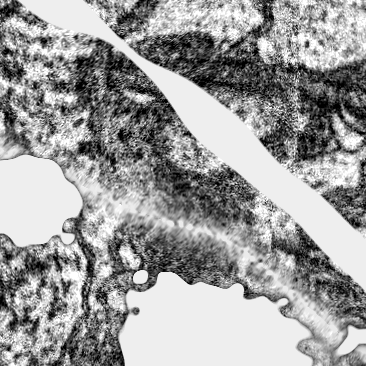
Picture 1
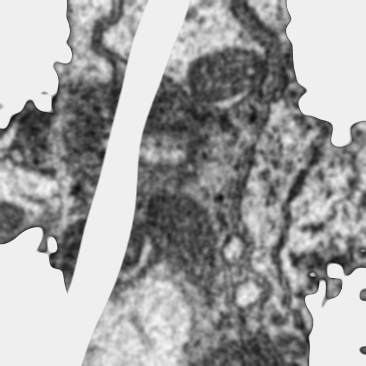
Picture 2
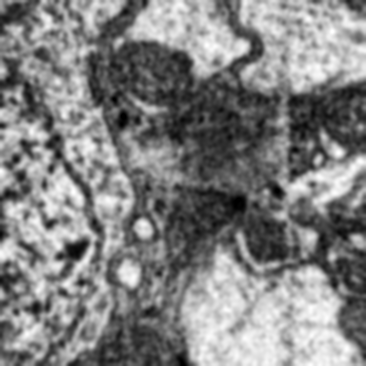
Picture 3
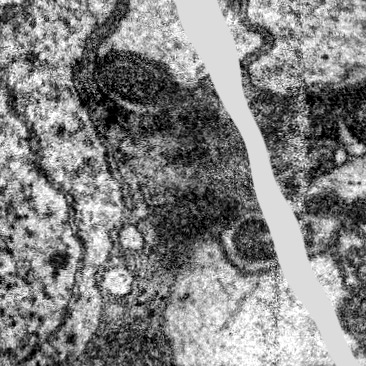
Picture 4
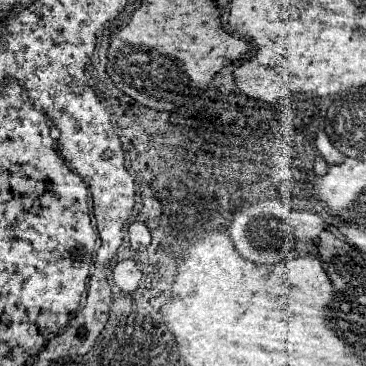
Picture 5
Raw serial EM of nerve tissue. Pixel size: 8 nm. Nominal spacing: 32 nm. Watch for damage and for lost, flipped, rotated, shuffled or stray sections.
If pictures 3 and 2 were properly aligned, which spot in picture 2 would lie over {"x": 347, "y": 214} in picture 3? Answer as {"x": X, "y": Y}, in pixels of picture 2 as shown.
{"x": 0, "y": 219}

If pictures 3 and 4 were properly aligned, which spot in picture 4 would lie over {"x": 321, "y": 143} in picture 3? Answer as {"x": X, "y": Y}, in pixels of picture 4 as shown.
{"x": 343, "y": 139}

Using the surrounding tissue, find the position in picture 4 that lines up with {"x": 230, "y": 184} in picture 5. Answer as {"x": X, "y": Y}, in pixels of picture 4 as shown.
{"x": 225, "y": 186}

